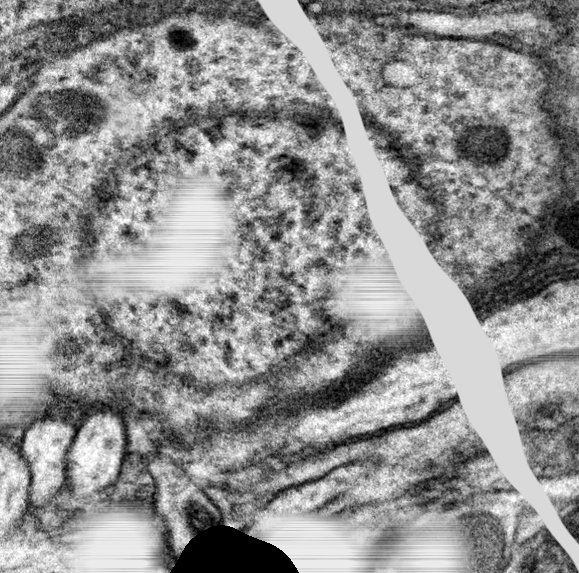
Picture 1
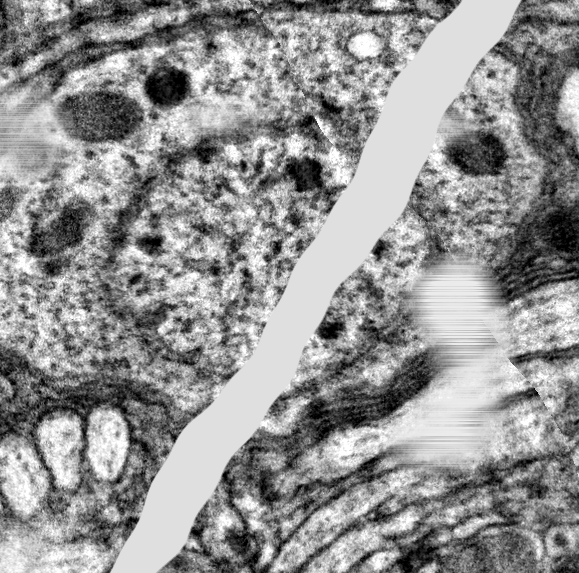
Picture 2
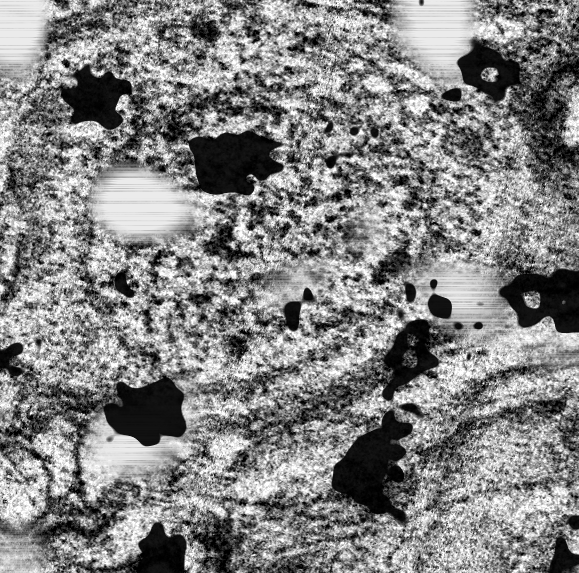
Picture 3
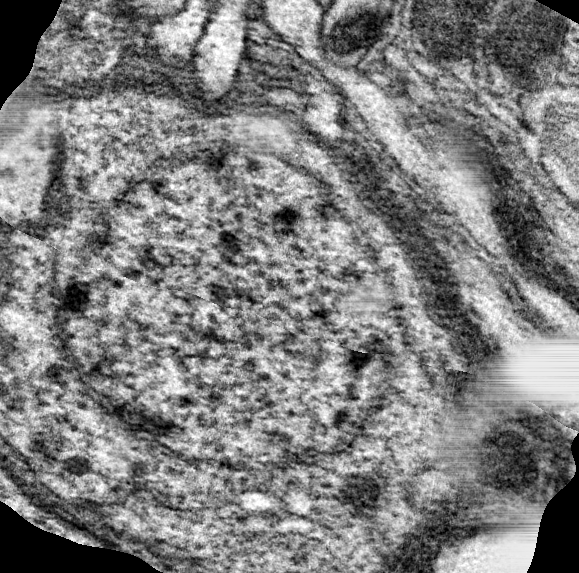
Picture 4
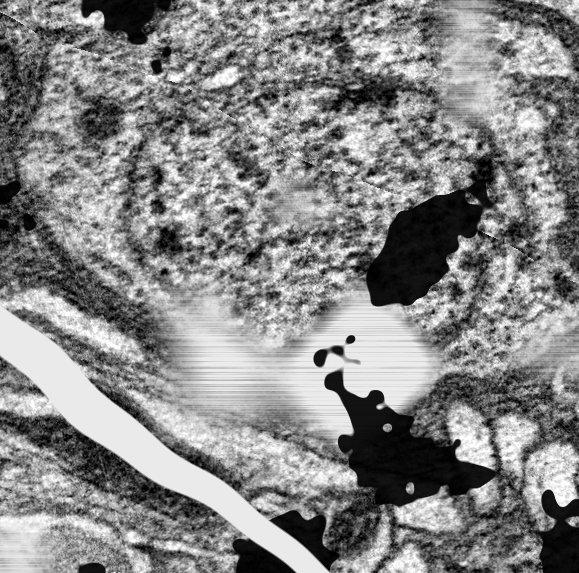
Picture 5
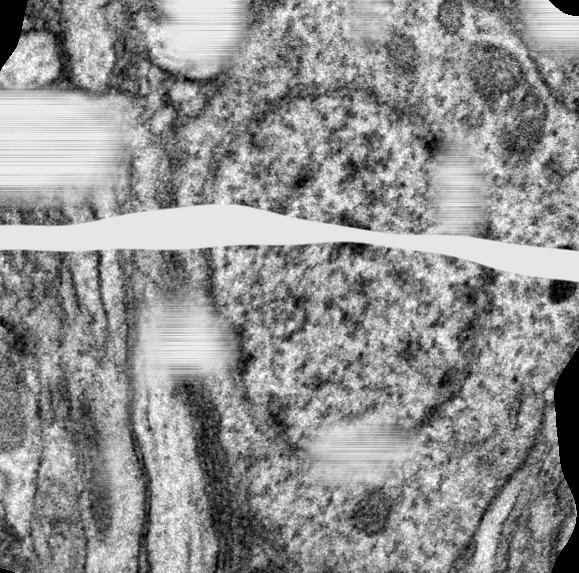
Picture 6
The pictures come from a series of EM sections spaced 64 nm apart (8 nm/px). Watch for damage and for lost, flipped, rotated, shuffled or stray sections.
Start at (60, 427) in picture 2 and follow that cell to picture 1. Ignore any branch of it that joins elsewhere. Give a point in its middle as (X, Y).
(45, 444)

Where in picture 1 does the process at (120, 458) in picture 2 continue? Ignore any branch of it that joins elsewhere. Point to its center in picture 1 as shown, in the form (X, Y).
(94, 459)

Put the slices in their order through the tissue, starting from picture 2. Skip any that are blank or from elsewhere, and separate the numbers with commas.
2, 1, 6, 3, 4, 5

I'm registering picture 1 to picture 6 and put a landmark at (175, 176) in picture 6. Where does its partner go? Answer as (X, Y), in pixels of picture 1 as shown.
(223, 426)

